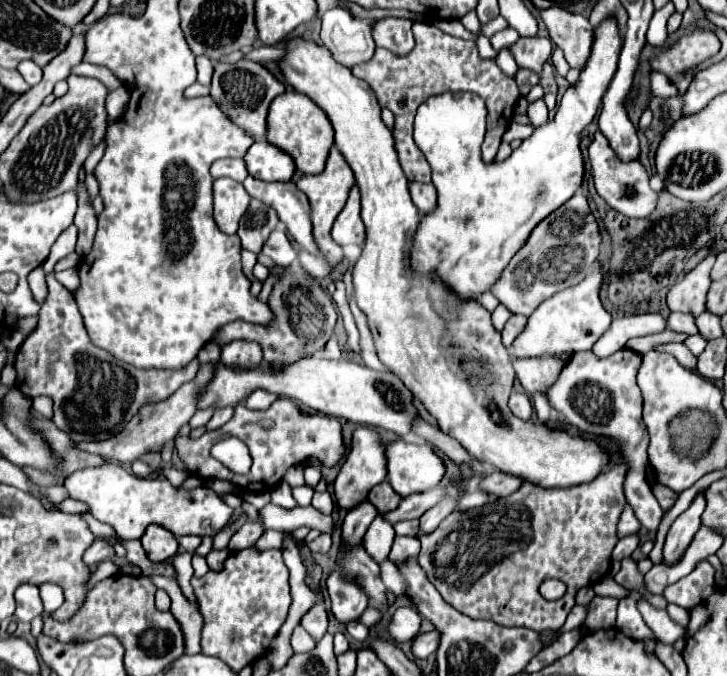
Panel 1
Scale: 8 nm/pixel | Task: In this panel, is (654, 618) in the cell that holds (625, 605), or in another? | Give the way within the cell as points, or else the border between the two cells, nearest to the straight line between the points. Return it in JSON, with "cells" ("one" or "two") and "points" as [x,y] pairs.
{"cells":"two","points":[[641,598],[637,602],[638,611],[644,618],[644,623],[655,635],[656,640]]}

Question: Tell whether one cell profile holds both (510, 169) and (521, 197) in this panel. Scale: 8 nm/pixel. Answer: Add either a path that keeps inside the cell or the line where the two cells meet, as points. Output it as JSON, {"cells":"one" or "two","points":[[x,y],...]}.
{"cells":"one","points":[[511,183]]}

